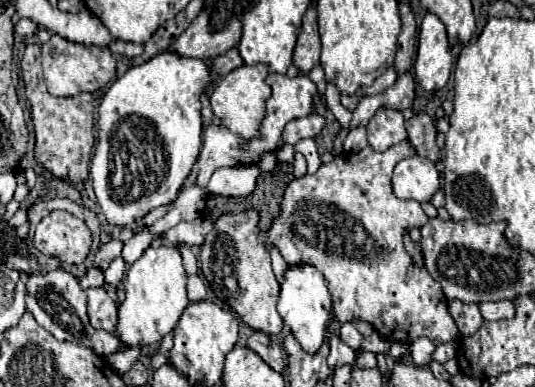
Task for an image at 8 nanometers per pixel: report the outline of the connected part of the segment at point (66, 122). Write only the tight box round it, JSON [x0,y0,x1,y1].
[23,44,95,184]

